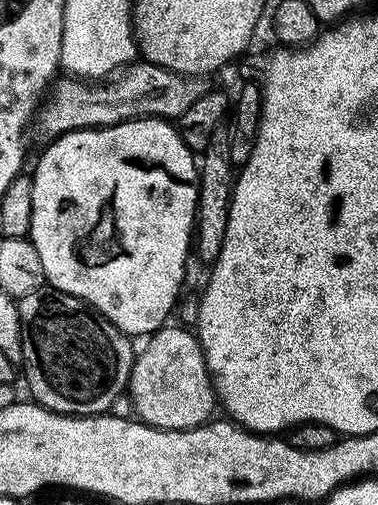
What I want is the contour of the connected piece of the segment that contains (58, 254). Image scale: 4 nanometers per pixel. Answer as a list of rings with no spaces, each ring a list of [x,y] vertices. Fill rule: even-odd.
[[[139,116],[139,117],[138,117],[138,118],[137,118],[137,119],[136,119],[136,120],[124,120],[124,121],[122,121],[122,123],[121,123],[121,124],[109,124],[109,125],[107,125],[107,126],[85,126],[85,127],[82,127],[82,128],[77,128],[77,129],[76,129],[76,131],[74,131],[74,132],[65,132],[65,133],[64,133],[64,135],[62,135],[62,136],[57,136],[57,137],[55,137],[55,139],[53,139],[53,140],[52,140],[52,141],[51,141],[51,143],[49,143],[49,144],[52,144],[52,145],[50,145],[50,146],[49,146],[49,148],[48,148],[48,149],[46,149],[46,150],[45,150],[45,152],[44,152],[44,153],[42,153],[42,154],[41,154],[41,156],[40,156],[40,161],[38,161],[38,162],[37,162],[37,164],[36,164],[36,172],[35,172],[35,171],[33,171],[33,172],[32,172],[32,173],[31,173],[31,178],[32,178],[32,209],[31,209],[31,210],[30,210],[30,230],[29,230],[29,231],[28,231],[28,236],[29,236],[29,237],[30,237],[30,239],[31,239],[31,242],[32,242],[32,245],[33,245],[33,246],[34,246],[34,250],[36,250],[36,251],[37,251],[37,252],[38,252],[38,262],[42,262],[42,270],[43,270],[43,271],[44,271],[44,278],[45,278],[45,281],[47,281],[47,283],[48,283],[48,284],[49,284],[49,285],[51,285],[51,287],[52,287],[52,288],[53,288],[53,289],[55,289],[55,291],[57,291],[57,292],[65,292],[65,293],[66,293],[66,294],[70,294],[70,295],[71,295],[71,296],[76,296],[76,297],[77,297],[77,298],[78,298],[78,299],[80,299],[80,300],[83,300],[83,301],[84,301],[84,303],[85,303],[85,304],[87,304],[87,305],[88,305],[88,307],[89,307],[89,308],[91,308],[91,309],[93,309],[93,310],[95,310],[95,311],[98,311],[98,312],[100,312],[100,313],[102,313],[102,314],[103,314],[103,316],[105,316],[105,317],[106,317],[106,319],[108,319],[108,320],[109,320],[109,322],[110,322],[110,323],[111,323],[111,324],[112,324],[112,325],[114,325],[114,327],[116,327],[116,329],[117,329],[117,330],[118,330],[118,331],[120,331],[120,332],[122,332],[122,333],[125,333],[125,334],[127,334],[127,335],[128,335],[128,336],[129,336],[129,337],[132,337],[132,338],[137,338],[137,337],[136,337],[136,336],[141,336],[141,338],[147,338],[147,337],[149,337],[149,336],[151,336],[151,335],[152,335],[152,333],[154,333],[154,332],[157,332],[157,330],[158,330],[158,329],[159,329],[159,328],[163,328],[163,327],[165,327],[165,325],[167,325],[167,324],[168,324],[168,323],[169,323],[169,320],[168,320],[168,315],[170,315],[170,314],[171,314],[171,312],[172,312],[172,307],[174,307],[174,306],[175,306],[175,304],[176,304],[176,299],[178,299],[178,298],[179,298],[179,296],[180,296],[180,287],[182,287],[182,286],[183,286],[183,284],[184,284],[184,267],[186,267],[186,266],[187,266],[187,264],[188,264],[188,250],[189,250],[189,254],[190,254],[190,249],[191,249],[191,248],[192,248],[192,247],[193,247],[193,244],[194,244],[194,225],[195,225],[195,222],[196,222],[196,218],[197,218],[197,215],[196,215],[196,190],[197,190],[197,185],[196,185],[196,183],[197,183],[197,180],[198,180],[198,160],[197,160],[197,157],[196,157],[196,156],[195,156],[195,155],[194,155],[194,154],[193,154],[193,152],[192,152],[192,151],[190,151],[190,150],[189,150],[189,149],[188,149],[188,147],[187,147],[187,146],[186,146],[186,142],[185,142],[185,141],[184,141],[184,140],[183,140],[183,138],[181,138],[181,137],[180,137],[180,130],[179,130],[179,127],[177,127],[177,125],[176,125],[176,124],[175,124],[175,123],[173,123],[173,121],[171,121],[171,120],[162,120],[162,119],[160,119],[160,117],[159,117],[159,116]]]

